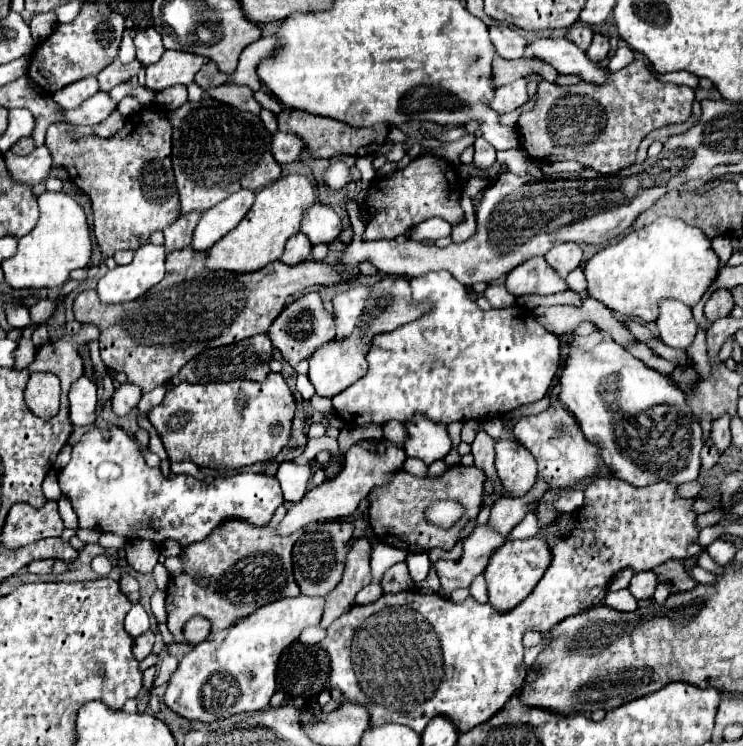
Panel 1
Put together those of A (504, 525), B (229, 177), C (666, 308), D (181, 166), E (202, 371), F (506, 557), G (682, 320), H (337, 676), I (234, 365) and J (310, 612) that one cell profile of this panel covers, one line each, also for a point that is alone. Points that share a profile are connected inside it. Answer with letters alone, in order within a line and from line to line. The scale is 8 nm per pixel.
A
B D
C G
E I
F
H
J

